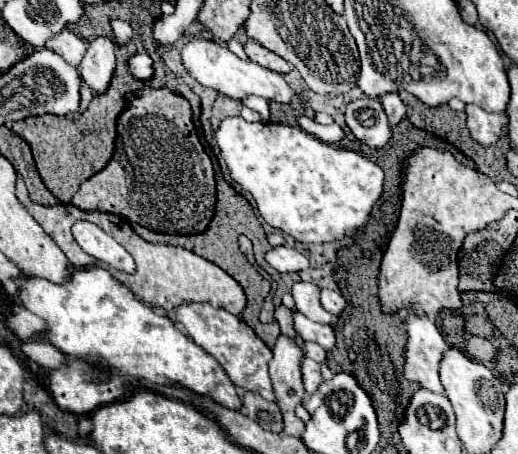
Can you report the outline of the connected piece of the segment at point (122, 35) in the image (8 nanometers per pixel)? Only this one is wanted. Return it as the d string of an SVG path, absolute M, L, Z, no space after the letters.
M113 20L111 26L113 26L113 32L115 32L115 36L117 36L117 42L127 42L129 38L133 38L133 30L131 30L131 26L129 26L127 22L123 22L123 20Z

